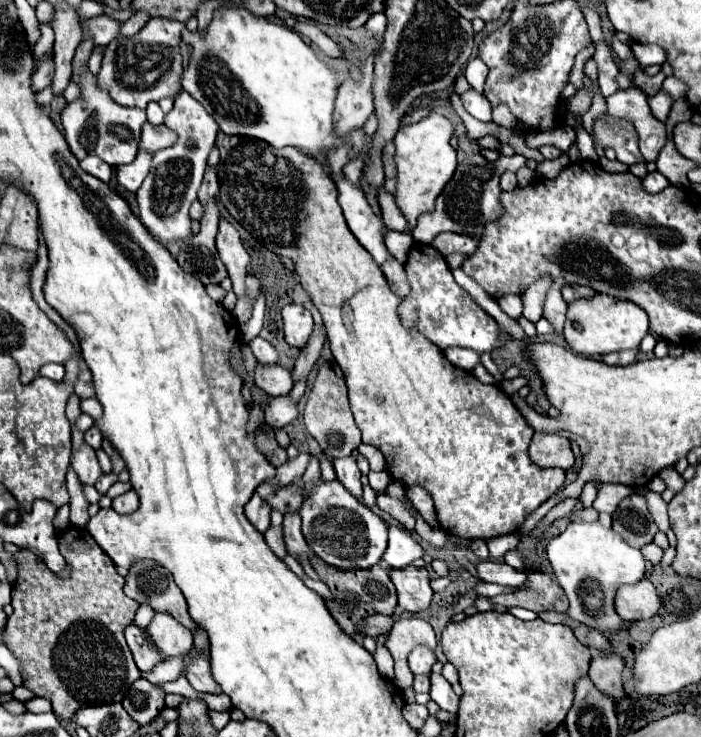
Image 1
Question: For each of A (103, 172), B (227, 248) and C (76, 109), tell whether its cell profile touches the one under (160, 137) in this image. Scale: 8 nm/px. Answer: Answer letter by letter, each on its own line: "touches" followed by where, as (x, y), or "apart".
A: apart
B: apart
C: touches (140, 135)

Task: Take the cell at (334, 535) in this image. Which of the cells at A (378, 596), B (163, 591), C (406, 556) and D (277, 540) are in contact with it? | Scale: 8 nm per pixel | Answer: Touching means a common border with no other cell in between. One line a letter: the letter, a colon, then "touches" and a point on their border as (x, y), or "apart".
A: touches (342, 568)
B: apart
C: touches (387, 543)
D: apart

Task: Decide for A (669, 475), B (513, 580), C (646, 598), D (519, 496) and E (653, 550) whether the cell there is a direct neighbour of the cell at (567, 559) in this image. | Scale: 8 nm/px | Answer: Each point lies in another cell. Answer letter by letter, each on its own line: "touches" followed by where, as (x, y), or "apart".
A: apart
B: apart
C: touches (615, 595)
D: apart
E: touches (643, 555)

